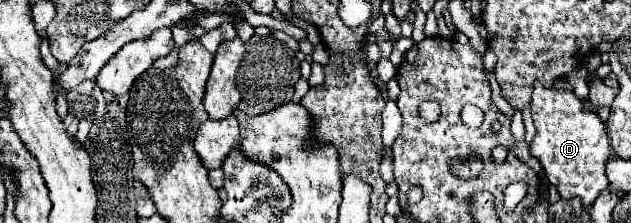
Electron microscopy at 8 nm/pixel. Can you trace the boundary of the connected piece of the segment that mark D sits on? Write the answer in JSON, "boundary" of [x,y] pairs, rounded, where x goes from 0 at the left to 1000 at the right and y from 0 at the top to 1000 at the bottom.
{"boundary":[[[848,372],[845,390],[842,516],[851,605],[838,650],[838,677],[861,740],[870,821],[883,839],[889,892],[918,883],[927,928],[940,919],[952,848],[965,830],[959,731],[965,722],[968,668],[956,543],[933,498],[908,408],[864,399],[857,372]]]}

